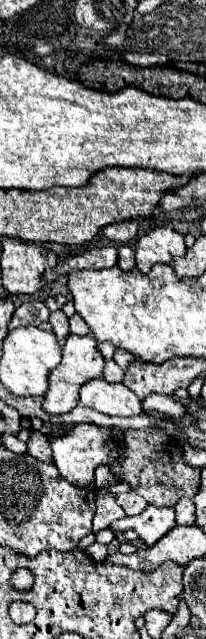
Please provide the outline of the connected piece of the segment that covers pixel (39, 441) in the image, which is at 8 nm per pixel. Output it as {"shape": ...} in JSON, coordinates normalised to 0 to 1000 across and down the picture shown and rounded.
{"shape":[[[150,671],[150,684],[131,690],[131,703],[189,721],[248,721],[248,700],[228,696],[228,684],[199,674]]]}

